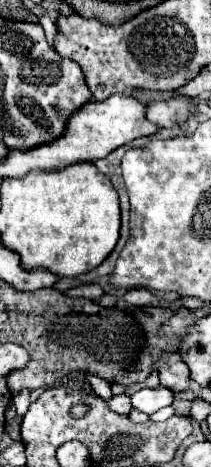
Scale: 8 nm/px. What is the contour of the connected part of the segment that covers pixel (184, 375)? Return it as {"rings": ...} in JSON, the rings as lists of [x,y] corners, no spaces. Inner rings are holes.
{"rings":[[[166,354],[162,360],[158,360],[158,364],[160,364],[160,370],[158,370],[160,384],[164,384],[174,392],[190,390],[190,370],[182,362],[180,354]]]}

